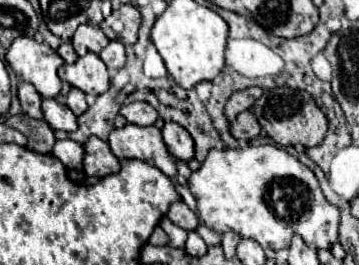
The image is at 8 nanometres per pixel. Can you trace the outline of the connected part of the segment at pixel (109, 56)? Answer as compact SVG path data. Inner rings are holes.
M109 41L109 45L99 53L103 63L111 73L119 71L125 65L125 47L121 41Z

